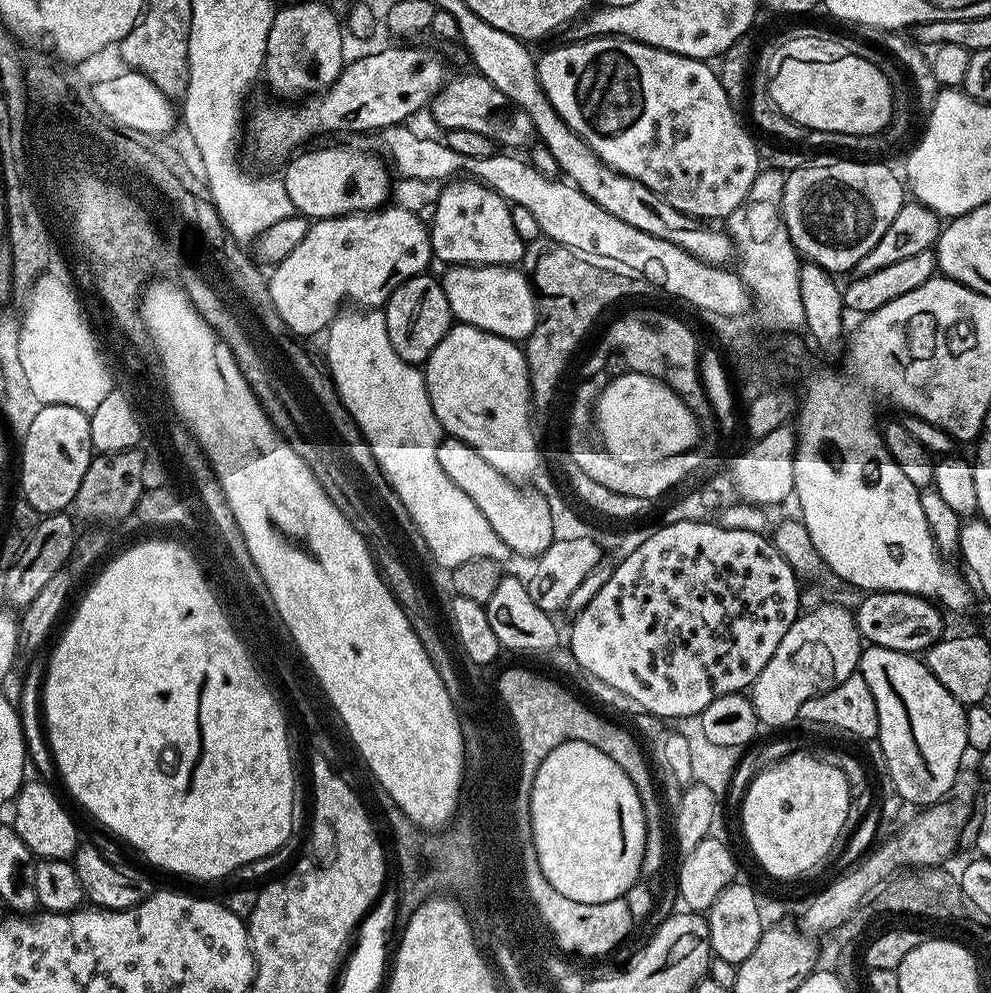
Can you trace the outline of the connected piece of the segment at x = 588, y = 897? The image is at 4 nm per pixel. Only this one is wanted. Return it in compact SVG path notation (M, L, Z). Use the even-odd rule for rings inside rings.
M567 740L562 742L538 766L534 774L533 793L530 795L530 818L533 826L533 842L538 866L542 868L542 874L546 876L546 882L554 886L561 894L566 894L566 898L574 898L574 902L610 902L611 900L621 899L628 891L632 884L641 879L642 869L644 867L644 843L646 842L646 826L644 825L644 811L642 802L638 798L638 789L626 774L622 774L622 766L614 762L614 758L606 758L602 750L597 750L595 746L590 746L590 742L578 742L577 740Z

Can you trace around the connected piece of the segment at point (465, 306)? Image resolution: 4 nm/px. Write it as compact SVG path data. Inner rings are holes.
M454 264L442 276L446 290L446 302L450 302L453 317L461 324L469 324L483 332L501 336L517 342L527 341L538 319L538 297L530 283L529 277L520 273L516 266L503 264Z

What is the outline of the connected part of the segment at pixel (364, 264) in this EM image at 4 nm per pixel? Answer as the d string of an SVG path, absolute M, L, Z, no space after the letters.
M392 207L309 223L306 238L302 238L302 242L298 242L298 246L294 246L294 250L290 250L290 254L271 269L267 277L270 298L293 337L323 333L341 311L343 300L353 300L356 303L353 305L364 310L379 309L388 303L390 294L401 282L429 271L428 263L434 260L429 225L420 221L411 207Z

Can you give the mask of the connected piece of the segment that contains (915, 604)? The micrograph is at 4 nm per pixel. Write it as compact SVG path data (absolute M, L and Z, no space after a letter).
M869 592L854 608L856 628L869 645L877 644L886 650L923 654L931 644L945 635L945 613L933 601L909 592Z

